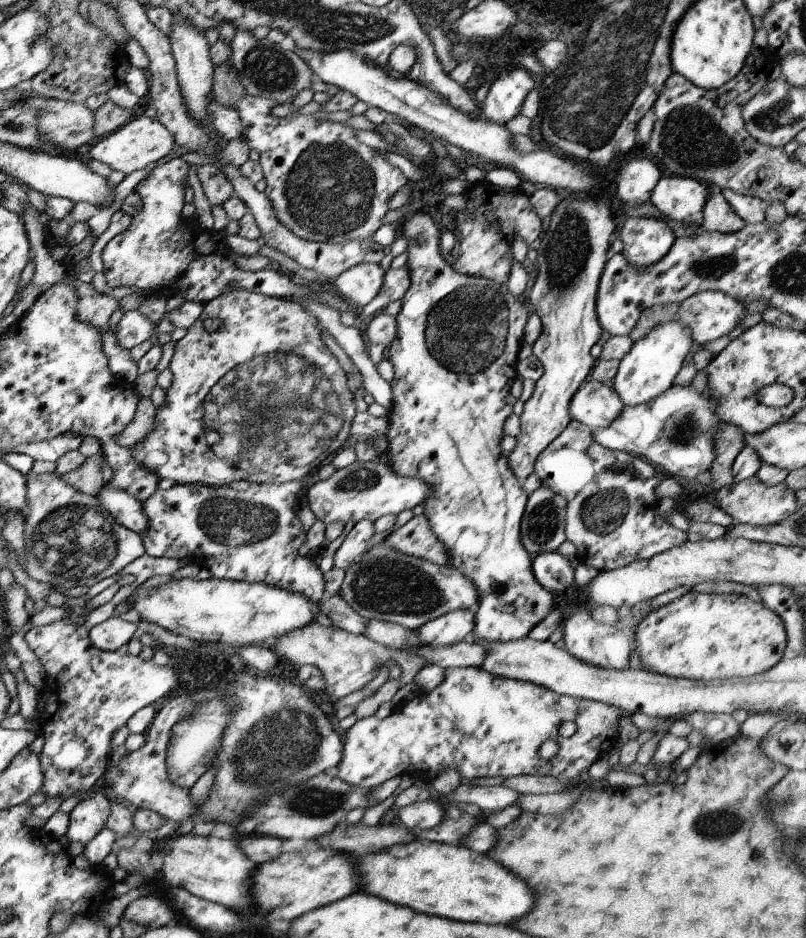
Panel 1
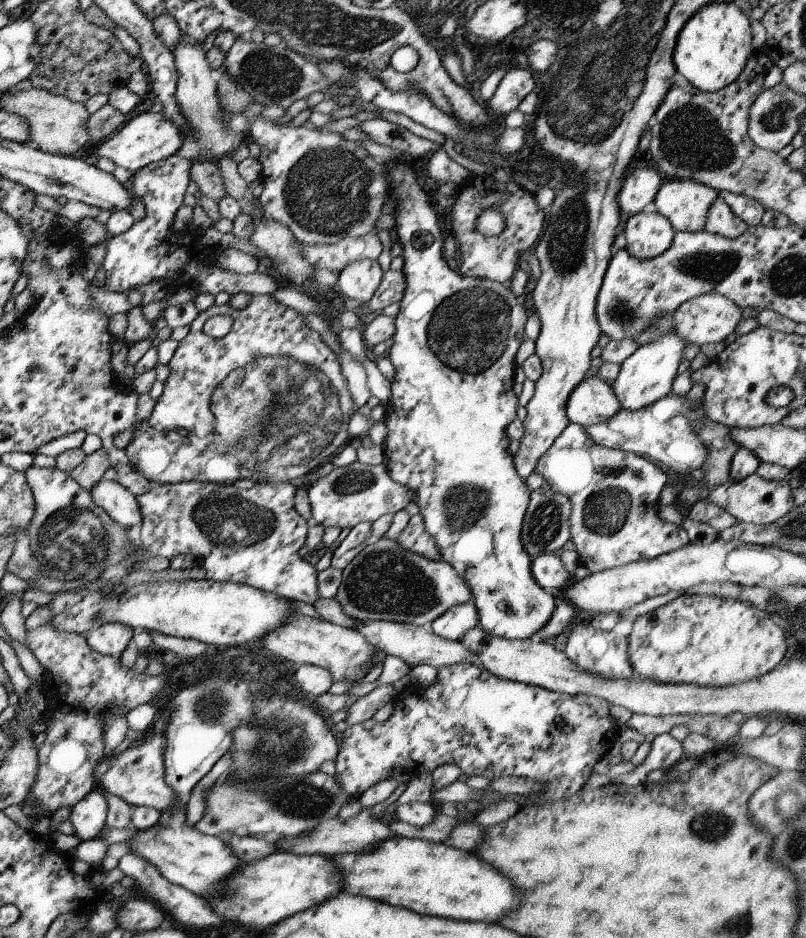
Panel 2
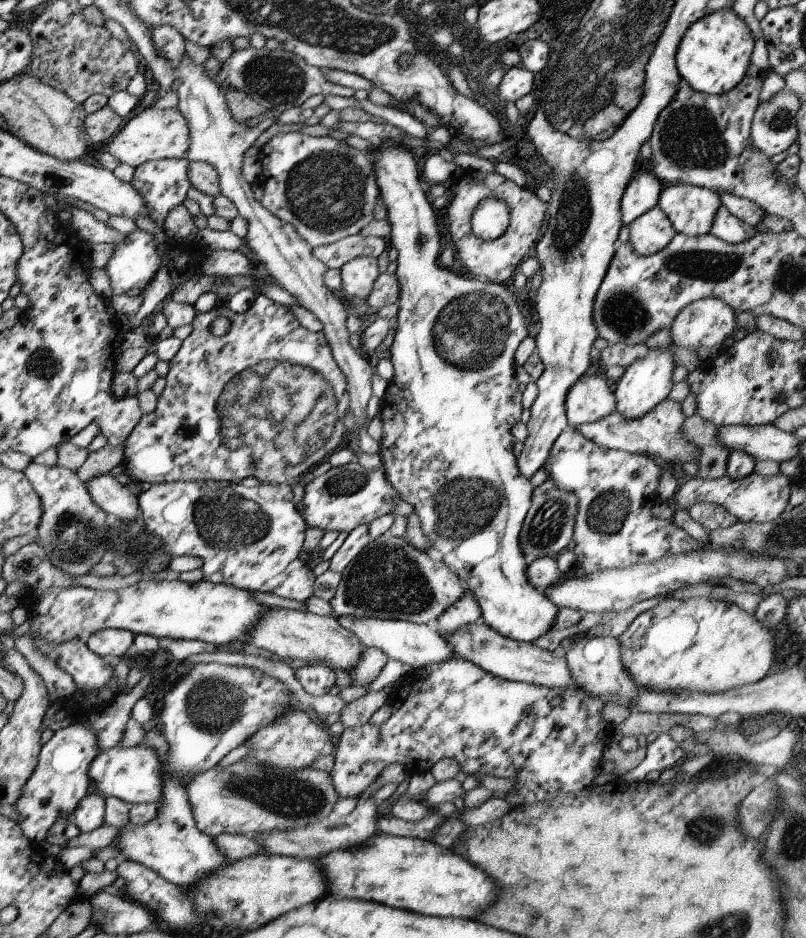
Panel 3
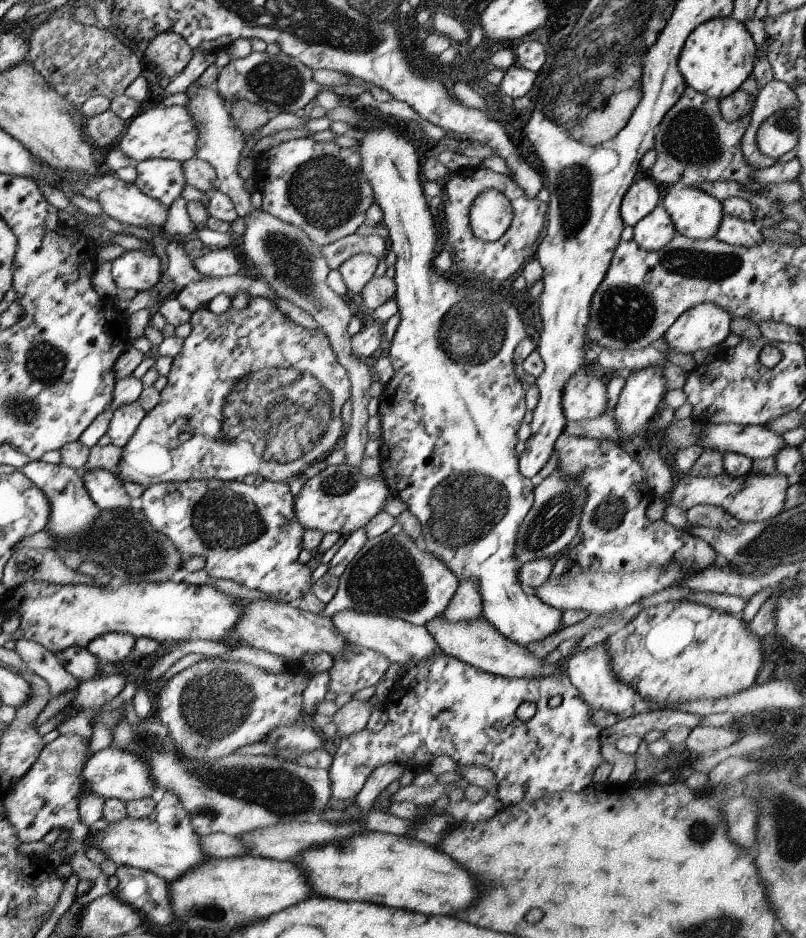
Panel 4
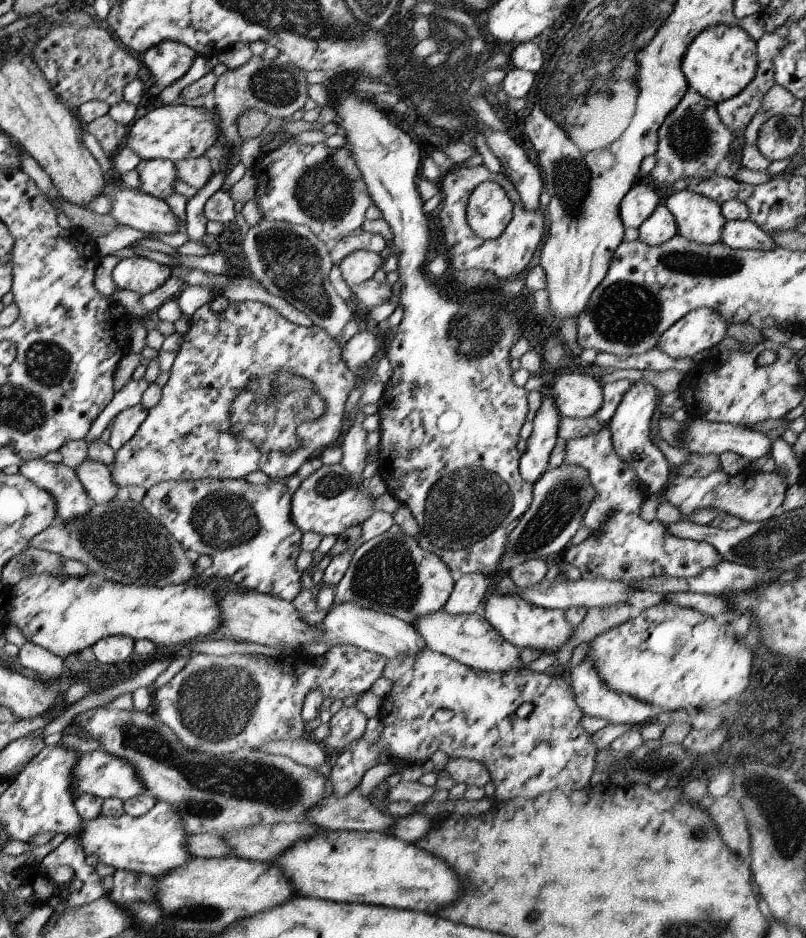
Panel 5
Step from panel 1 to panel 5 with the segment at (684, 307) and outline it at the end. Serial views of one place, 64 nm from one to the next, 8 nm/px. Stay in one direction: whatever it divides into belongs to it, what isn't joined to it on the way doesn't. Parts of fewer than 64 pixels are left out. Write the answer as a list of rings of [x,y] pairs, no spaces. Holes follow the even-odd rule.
[[[697,308],[687,312],[659,338],[659,350],[673,360],[691,358],[701,350],[715,348],[727,334],[727,320],[713,308]]]

